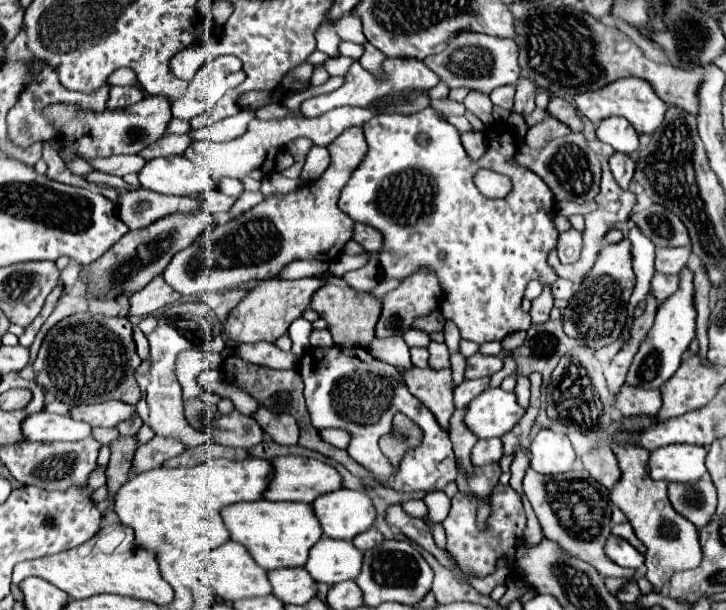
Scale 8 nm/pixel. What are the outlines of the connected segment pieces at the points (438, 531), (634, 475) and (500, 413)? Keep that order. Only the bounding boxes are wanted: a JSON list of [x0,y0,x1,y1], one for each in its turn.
[[423,516,447,551],[611,445,701,591],[463,387,525,439]]

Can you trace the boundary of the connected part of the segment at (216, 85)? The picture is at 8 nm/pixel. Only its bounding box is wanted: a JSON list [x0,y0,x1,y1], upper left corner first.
[171,55,241,119]

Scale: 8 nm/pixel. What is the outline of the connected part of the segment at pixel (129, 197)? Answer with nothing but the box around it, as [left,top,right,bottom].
[119,189,199,229]

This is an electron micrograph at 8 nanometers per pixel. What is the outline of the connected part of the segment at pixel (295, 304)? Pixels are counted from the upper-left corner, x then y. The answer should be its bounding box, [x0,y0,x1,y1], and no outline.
[225,277,325,343]

